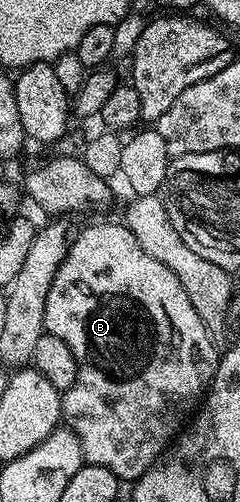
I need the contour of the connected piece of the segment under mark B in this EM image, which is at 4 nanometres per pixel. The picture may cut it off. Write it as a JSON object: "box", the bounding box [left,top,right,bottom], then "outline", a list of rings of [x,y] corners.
{"box":[43,223,221,483],"outline":[[[123,223],[91,225],[80,237],[78,234],[72,240],[71,249],[61,263],[61,267],[49,287],[49,295],[45,299],[43,328],[46,332],[57,335],[57,339],[65,339],[69,351],[73,351],[73,359],[79,368],[73,387],[62,394],[62,420],[77,435],[77,439],[81,439],[84,462],[89,465],[100,465],[113,471],[113,475],[123,483],[138,481],[139,476],[154,461],[158,461],[163,456],[165,450],[172,444],[173,438],[180,432],[181,426],[192,416],[193,410],[206,394],[212,379],[215,378],[215,368],[219,366],[221,356],[220,350],[216,349],[214,343],[211,342],[211,336],[205,323],[201,323],[201,315],[197,315],[193,303],[189,303],[189,295],[185,291],[185,287],[181,287],[177,275],[173,275],[173,271],[169,271],[169,267],[165,267],[165,263],[157,263],[157,259],[153,259],[153,255],[146,253],[137,243],[135,236],[127,230],[126,224]]]}

